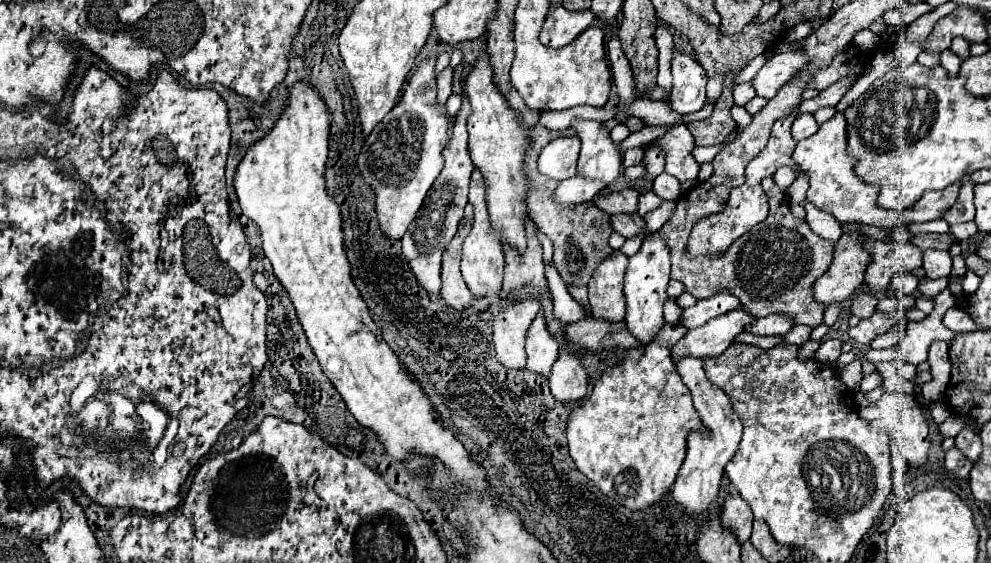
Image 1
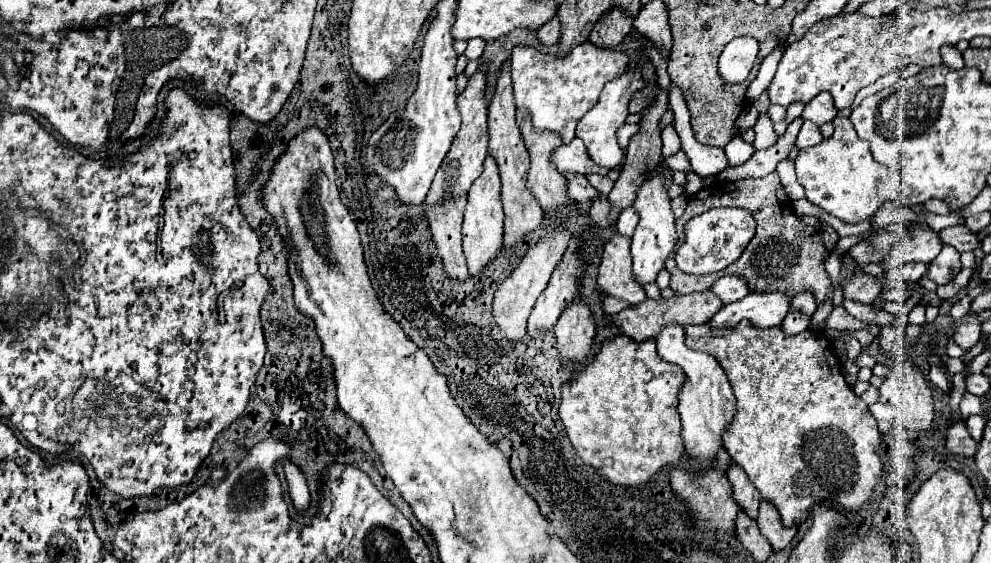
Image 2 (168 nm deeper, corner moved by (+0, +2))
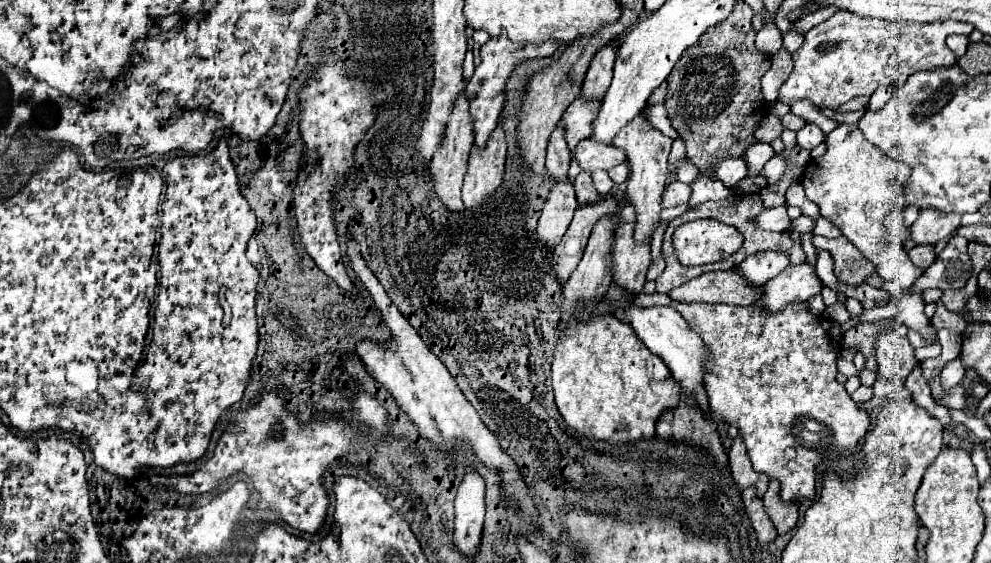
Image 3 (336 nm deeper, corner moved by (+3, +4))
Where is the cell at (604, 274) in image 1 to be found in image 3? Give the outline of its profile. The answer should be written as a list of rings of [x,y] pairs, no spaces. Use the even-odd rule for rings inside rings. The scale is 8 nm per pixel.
[[[622,223],[616,229],[616,245],[612,251],[614,261],[614,281],[632,291],[640,293],[646,283],[646,273],[652,263],[650,257],[650,241],[636,243],[634,241],[634,223]]]

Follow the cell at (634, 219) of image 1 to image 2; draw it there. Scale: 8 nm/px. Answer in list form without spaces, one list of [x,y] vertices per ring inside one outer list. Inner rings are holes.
[[[595,199],[591,205],[589,205],[589,215],[591,219],[599,225],[599,227],[611,227],[611,211],[613,211],[613,205],[609,199]]]

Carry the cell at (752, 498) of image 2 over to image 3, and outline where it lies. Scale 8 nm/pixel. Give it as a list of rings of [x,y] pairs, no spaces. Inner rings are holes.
[[[740,435],[734,439],[728,461],[730,461],[730,471],[732,471],[732,475],[734,475],[740,489],[746,489],[746,487],[754,485],[758,489],[758,497],[762,497],[766,493],[770,479],[764,473],[754,471],[752,461],[750,461],[750,457],[746,453],[746,445],[744,445]]]

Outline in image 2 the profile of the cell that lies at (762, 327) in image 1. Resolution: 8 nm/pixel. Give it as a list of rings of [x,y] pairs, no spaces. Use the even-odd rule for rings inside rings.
[[[801,293],[801,295],[793,297],[793,301],[791,301],[791,305],[789,305],[789,313],[801,311],[801,313],[807,315],[807,317],[811,317],[811,315],[815,313],[815,309],[817,309],[817,303],[815,303],[813,295],[809,295],[809,293]]]

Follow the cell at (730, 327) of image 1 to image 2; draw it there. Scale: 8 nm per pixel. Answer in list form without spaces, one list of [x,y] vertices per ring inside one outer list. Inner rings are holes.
[[[781,291],[773,293],[749,293],[745,299],[721,307],[711,319],[709,327],[731,329],[741,321],[749,321],[753,327],[777,327],[789,311],[789,297]]]

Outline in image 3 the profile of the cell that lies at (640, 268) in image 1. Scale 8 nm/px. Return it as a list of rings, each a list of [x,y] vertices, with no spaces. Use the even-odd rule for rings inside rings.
[[[638,113],[638,117],[634,117],[634,121],[630,121],[626,127],[620,129],[618,137],[614,137],[612,145],[624,149],[628,153],[628,167],[630,167],[630,179],[628,179],[628,187],[626,187],[626,195],[630,205],[636,209],[638,219],[636,219],[636,233],[634,239],[636,241],[646,241],[654,235],[658,223],[660,223],[660,209],[662,209],[662,191],[666,187],[666,179],[668,179],[668,155],[670,155],[670,147],[672,147],[672,139],[664,137],[656,127],[652,127],[646,119],[644,113]]]

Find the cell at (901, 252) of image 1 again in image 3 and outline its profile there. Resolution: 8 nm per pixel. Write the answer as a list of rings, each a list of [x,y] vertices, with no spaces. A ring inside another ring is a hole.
[[[922,209],[918,215],[918,221],[914,221],[910,231],[912,231],[912,241],[916,241],[916,245],[922,245],[922,243],[938,243],[940,239],[948,237],[958,227],[960,227],[958,213]]]

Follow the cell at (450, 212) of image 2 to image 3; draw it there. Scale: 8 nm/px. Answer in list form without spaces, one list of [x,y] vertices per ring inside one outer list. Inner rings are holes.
[[[464,91],[456,97],[454,105],[452,105],[452,113],[450,119],[446,123],[444,129],[444,137],[440,147],[434,151],[432,161],[430,161],[430,173],[434,177],[434,189],[438,193],[438,197],[442,199],[442,203],[446,203],[448,209],[458,211],[464,209],[464,203],[460,199],[460,189],[462,189],[462,179],[466,173],[466,163],[468,163],[468,155],[470,155],[470,147],[474,143],[474,133],[472,133],[472,123],[474,119],[470,117],[470,103],[464,95]]]

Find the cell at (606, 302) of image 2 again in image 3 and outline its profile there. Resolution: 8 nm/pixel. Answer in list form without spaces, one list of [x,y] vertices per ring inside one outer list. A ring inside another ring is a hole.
[[[640,293],[634,299],[634,305],[650,307],[650,305],[669,305],[679,311],[688,321],[688,327],[700,335],[712,359],[706,363],[704,387],[708,393],[710,407],[714,413],[730,425],[736,425],[740,435],[744,437],[748,457],[756,471],[766,473],[770,479],[780,479],[782,489],[780,497],[784,501],[806,501],[814,499],[814,481],[816,467],[822,463],[826,469],[840,469],[842,457],[856,451],[860,437],[866,435],[870,427],[868,413],[860,409],[844,385],[836,381],[836,361],[840,357],[842,335],[846,329],[857,323],[874,323],[883,319],[894,318],[898,307],[889,301],[884,305],[875,305],[865,309],[856,319],[846,323],[836,323],[818,315],[812,315],[806,301],[796,301],[786,305],[778,313],[766,313],[758,307],[738,307],[726,303],[678,303],[670,301],[670,295],[644,295]]]

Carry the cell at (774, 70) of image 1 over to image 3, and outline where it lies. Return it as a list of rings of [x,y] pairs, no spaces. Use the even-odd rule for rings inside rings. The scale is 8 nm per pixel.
[[[836,13],[836,15],[832,15],[828,21],[816,25],[814,29],[810,29],[810,31],[806,33],[802,49],[792,55],[792,59],[794,59],[794,71],[790,73],[788,81],[782,85],[778,99],[780,99],[782,103],[788,103],[788,105],[792,105],[794,101],[800,101],[800,99],[808,99],[808,101],[812,101],[816,107],[838,109],[840,105],[844,105],[846,101],[850,101],[850,99],[854,99],[854,97],[858,97],[858,95],[870,97],[880,85],[892,85],[894,89],[900,89],[900,87],[908,81],[908,77],[914,75],[914,73],[918,73],[918,71],[932,71],[932,69],[938,69],[938,67],[952,67],[952,65],[954,65],[954,53],[948,49],[946,37],[952,35],[952,33],[962,33],[962,31],[966,31],[966,35],[970,35],[972,29],[974,29],[974,27],[972,27],[970,23],[960,23],[960,21],[934,21],[934,23],[900,23],[900,21],[894,21],[894,23],[892,23],[892,21],[886,21],[886,19],[866,19],[866,17],[854,17],[852,13]]]

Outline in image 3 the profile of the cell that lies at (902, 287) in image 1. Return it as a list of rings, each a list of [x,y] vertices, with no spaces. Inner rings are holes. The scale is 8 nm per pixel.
[[[916,245],[910,249],[910,259],[914,265],[918,265],[920,269],[926,269],[930,263],[936,261],[936,253],[934,253],[934,245]]]

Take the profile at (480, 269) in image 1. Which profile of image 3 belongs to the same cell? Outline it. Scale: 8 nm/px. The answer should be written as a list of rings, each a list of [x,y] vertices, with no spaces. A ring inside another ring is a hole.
[[[498,125],[482,149],[476,145],[472,145],[470,149],[468,171],[464,175],[462,187],[462,201],[468,209],[480,205],[500,187],[504,161],[506,161],[506,139],[502,125]]]

